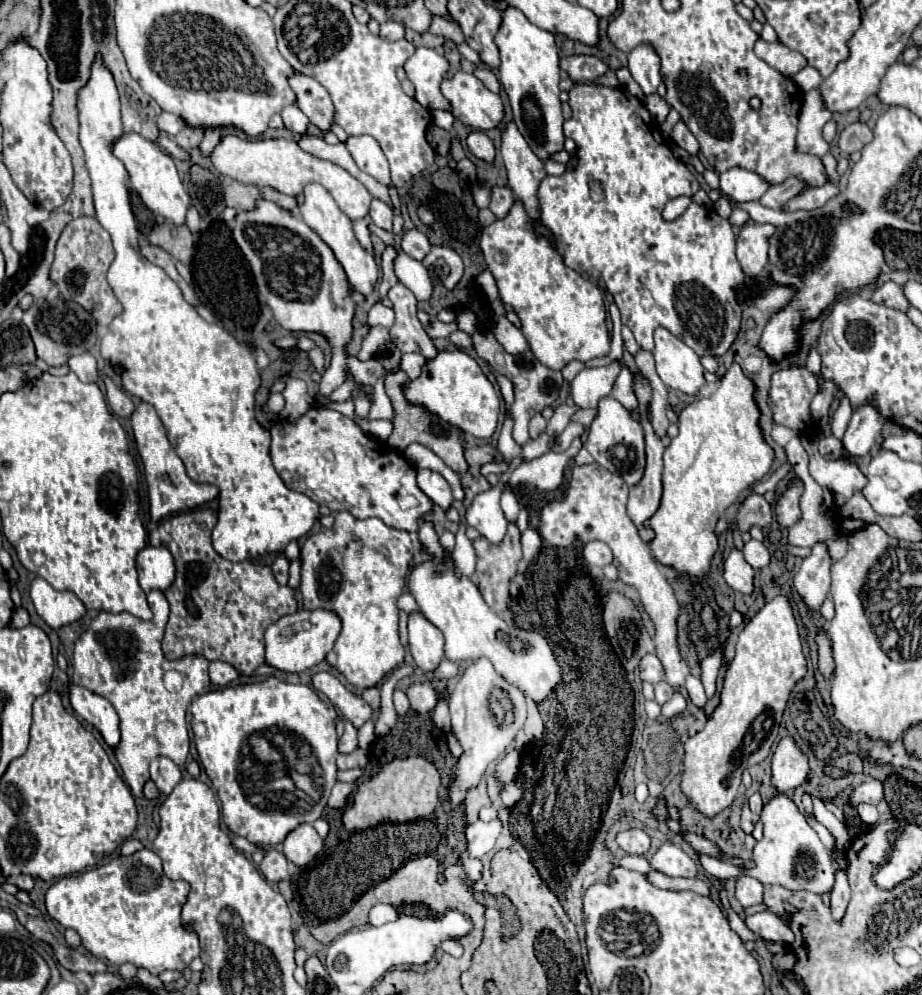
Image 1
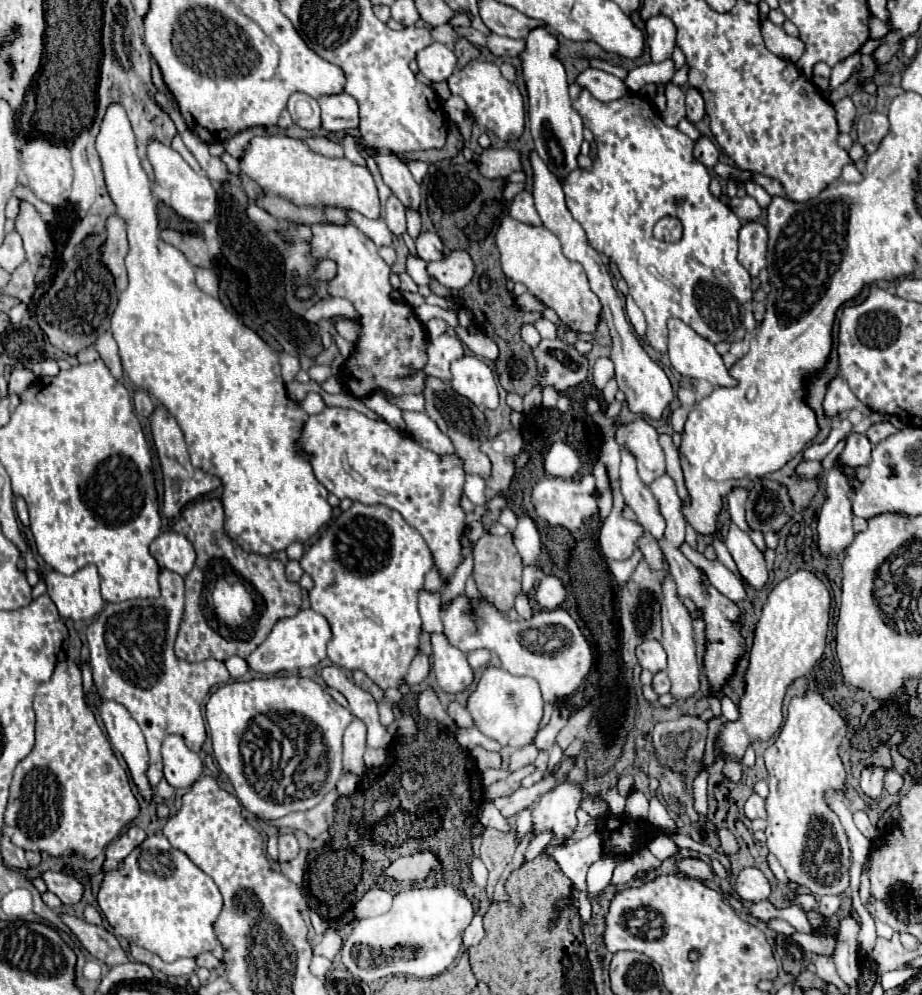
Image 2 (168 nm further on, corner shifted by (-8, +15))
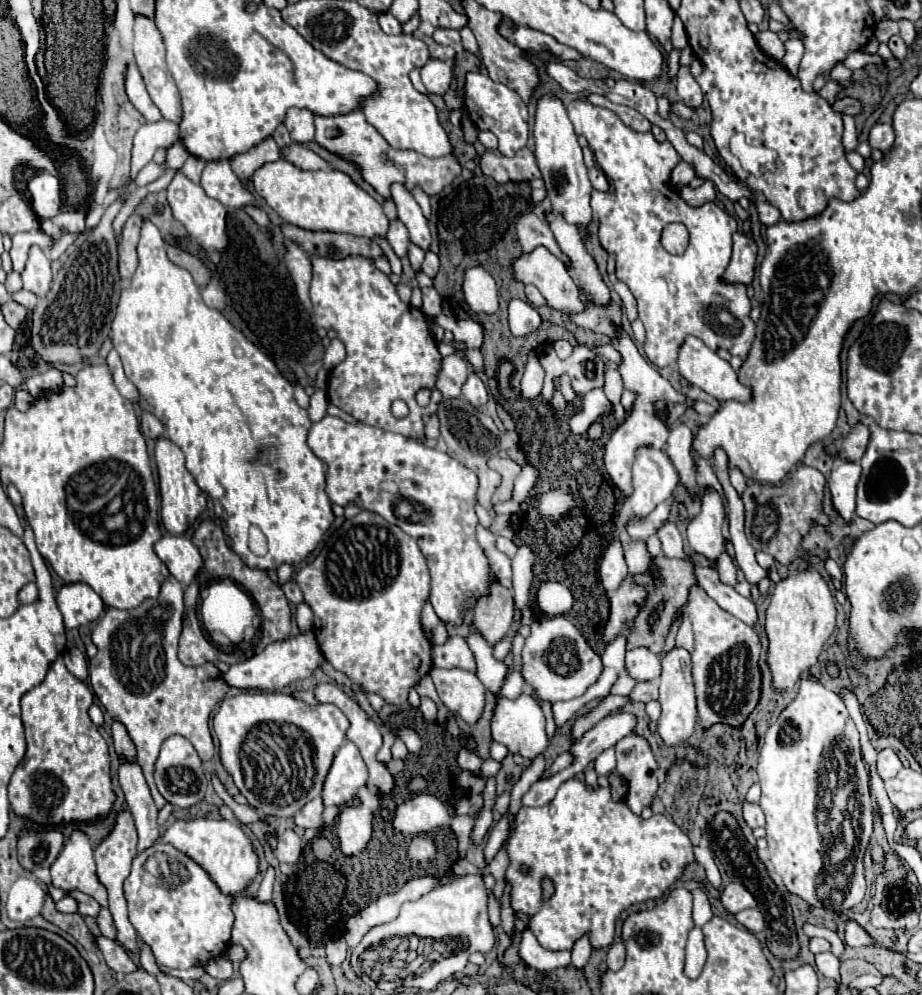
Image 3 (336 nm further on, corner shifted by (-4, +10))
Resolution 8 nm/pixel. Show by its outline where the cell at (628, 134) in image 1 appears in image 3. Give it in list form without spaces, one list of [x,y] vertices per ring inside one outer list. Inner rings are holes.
[[[579,99],[571,101],[571,103],[567,105],[567,113],[569,113],[569,119],[571,119],[571,123],[573,123],[577,135],[583,135],[583,137],[589,141],[589,147],[593,149],[593,155],[595,155],[597,165],[603,169],[603,173],[605,173],[607,179],[609,179],[609,191],[593,191],[593,193],[591,193],[593,221],[599,223],[597,235],[599,235],[601,247],[603,247],[607,253],[613,253],[615,259],[617,259],[617,271],[615,271],[615,273],[617,273],[617,279],[623,281],[623,283],[631,289],[631,293],[633,293],[633,297],[635,297],[635,301],[637,301],[639,319],[643,321],[645,331],[647,331],[647,339],[645,339],[645,345],[643,345],[647,359],[649,359],[655,367],[669,367],[669,365],[673,365],[673,363],[677,361],[677,347],[683,343],[685,335],[699,337],[699,339],[701,339],[709,349],[713,349],[713,351],[717,351],[717,349],[727,349],[731,355],[737,355],[737,357],[745,359],[745,357],[747,357],[747,351],[749,351],[749,347],[751,347],[751,343],[753,343],[753,339],[755,339],[755,323],[753,323],[751,317],[749,317],[751,303],[749,303],[749,297],[747,297],[747,293],[745,293],[745,285],[741,285],[741,283],[729,283],[729,281],[725,281],[725,277],[723,277],[723,273],[725,273],[725,269],[727,269],[727,265],[729,265],[729,261],[731,261],[731,235],[737,231],[737,221],[735,221],[735,217],[731,217],[729,213],[725,213],[723,209],[719,209],[715,203],[703,203],[701,207],[693,207],[693,205],[689,205],[685,199],[681,199],[679,191],[671,189],[671,183],[669,183],[669,181],[671,181],[671,169],[675,169],[675,165],[681,161],[681,155],[675,151],[675,147],[673,147],[669,141],[657,141],[657,139],[653,137],[651,131],[647,131],[647,133],[637,133],[637,131],[633,131],[631,127],[627,127],[613,111],[609,111],[609,109],[605,109],[605,107],[591,105],[589,101],[579,101]],[[673,221],[683,223],[683,225],[687,227],[687,231],[689,231],[689,249],[687,249],[683,255],[671,255],[671,253],[667,253],[667,251],[661,247],[661,241],[659,241],[663,227],[665,227],[667,223],[673,223]]]

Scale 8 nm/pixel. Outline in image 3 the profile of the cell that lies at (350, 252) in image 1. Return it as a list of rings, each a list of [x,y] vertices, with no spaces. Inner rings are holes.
[[[311,257],[311,265],[313,323],[323,329],[335,329],[347,349],[345,361],[329,375],[329,401],[361,423],[421,439],[423,417],[435,413],[441,401],[441,393],[435,387],[441,353],[429,335],[427,317],[421,309],[403,303],[389,277],[373,261],[367,261],[367,257]],[[419,389],[431,391],[431,403],[427,407],[421,407],[415,399]],[[395,399],[407,403],[407,417],[393,417],[391,405]]]

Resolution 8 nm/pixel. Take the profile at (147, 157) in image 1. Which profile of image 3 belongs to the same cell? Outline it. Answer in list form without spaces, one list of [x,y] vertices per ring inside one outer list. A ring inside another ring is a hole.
[[[177,171],[173,181],[169,183],[169,187],[167,187],[167,203],[169,203],[171,211],[173,211],[173,217],[179,223],[185,225],[187,233],[205,251],[213,251],[213,249],[223,251],[227,247],[227,235],[225,235],[225,215],[227,215],[227,211],[225,211],[225,207],[219,201],[207,197],[203,187],[199,183],[193,183],[191,179],[187,179],[183,175],[183,171]]]

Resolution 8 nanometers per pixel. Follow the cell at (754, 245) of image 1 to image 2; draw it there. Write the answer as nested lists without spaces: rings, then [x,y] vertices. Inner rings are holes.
[[[747,222],[739,230],[739,262],[755,278],[765,268],[767,260],[767,230],[759,222]]]

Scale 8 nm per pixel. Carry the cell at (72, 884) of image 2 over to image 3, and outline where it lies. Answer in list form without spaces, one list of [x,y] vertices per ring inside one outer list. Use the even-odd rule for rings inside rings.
[[[71,891],[71,897],[77,901],[81,915],[97,917],[97,913],[99,913],[101,907],[99,907],[99,903],[97,903],[93,897],[89,897],[89,895],[85,895],[85,893],[77,893],[77,891]]]

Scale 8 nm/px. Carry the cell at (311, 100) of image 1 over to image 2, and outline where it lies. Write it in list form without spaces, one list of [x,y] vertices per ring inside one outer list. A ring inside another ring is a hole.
[[[349,94],[321,96],[321,126],[327,132],[347,132],[359,126],[359,106]]]

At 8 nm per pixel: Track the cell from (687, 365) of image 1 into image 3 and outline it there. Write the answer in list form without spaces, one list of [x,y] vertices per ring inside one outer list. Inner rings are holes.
[[[685,337],[683,345],[679,347],[677,367],[679,367],[681,377],[685,377],[691,385],[701,387],[705,393],[713,395],[717,401],[735,399],[735,401],[743,401],[745,403],[745,401],[751,399],[751,389],[737,381],[737,373],[731,369],[731,365],[725,359],[721,359],[715,351],[711,351],[703,341],[699,341],[695,337]]]

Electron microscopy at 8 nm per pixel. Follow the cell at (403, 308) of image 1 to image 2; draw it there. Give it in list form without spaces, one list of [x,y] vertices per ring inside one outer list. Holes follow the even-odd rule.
[[[441,334],[437,340],[429,342],[429,360],[425,366],[425,372],[433,378],[439,378],[443,382],[451,382],[451,370],[449,366],[463,358],[465,350],[457,336],[453,334]]]

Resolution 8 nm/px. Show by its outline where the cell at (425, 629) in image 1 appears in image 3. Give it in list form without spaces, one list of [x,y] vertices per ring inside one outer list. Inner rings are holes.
[[[433,669],[431,679],[435,683],[439,699],[469,725],[481,717],[485,705],[485,687],[479,677],[465,669]]]

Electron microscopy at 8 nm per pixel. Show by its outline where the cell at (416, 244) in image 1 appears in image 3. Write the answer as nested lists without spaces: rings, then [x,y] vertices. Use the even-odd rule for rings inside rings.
[[[427,251],[427,253],[425,253],[425,259],[423,259],[421,269],[423,269],[429,277],[435,277],[435,275],[437,275],[437,271],[439,271],[439,257],[437,257],[433,251]]]

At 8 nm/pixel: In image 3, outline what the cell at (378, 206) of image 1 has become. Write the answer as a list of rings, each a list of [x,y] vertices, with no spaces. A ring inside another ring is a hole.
[[[393,219],[389,223],[389,231],[387,231],[387,241],[393,247],[393,251],[403,257],[407,253],[407,245],[409,245],[409,233],[407,227],[403,225],[401,219]]]

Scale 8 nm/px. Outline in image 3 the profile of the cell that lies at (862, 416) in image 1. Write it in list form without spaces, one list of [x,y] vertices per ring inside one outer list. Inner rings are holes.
[[[843,461],[833,467],[827,487],[831,491],[831,501],[835,511],[845,523],[853,521],[855,511],[855,489],[861,477],[861,465],[853,461]]]

